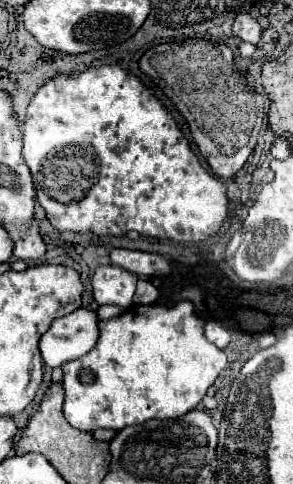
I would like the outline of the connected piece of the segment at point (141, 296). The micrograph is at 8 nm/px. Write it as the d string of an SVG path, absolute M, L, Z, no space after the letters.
M140 279L140 281L138 281L136 295L134 295L134 303L138 303L138 305L146 305L146 303L154 303L156 299L158 299L158 289L156 289L150 281Z

